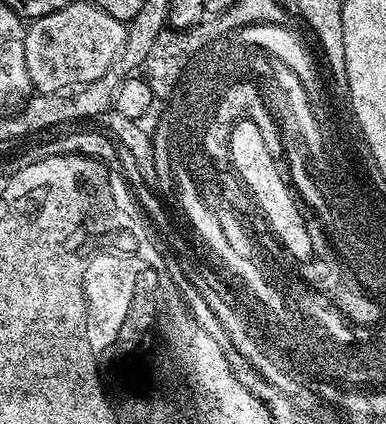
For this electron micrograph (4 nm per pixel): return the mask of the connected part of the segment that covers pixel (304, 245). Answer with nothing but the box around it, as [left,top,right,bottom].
[228,116,315,258]

